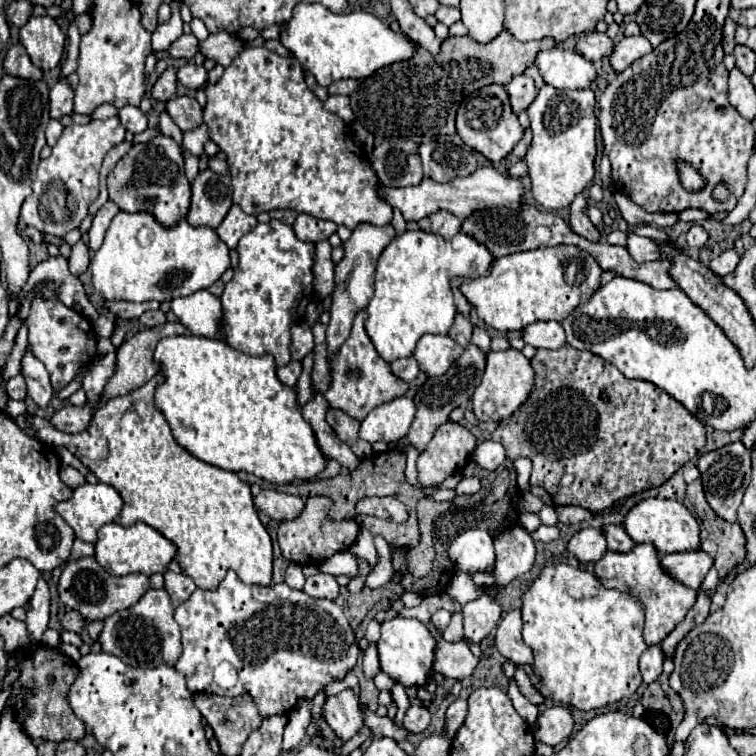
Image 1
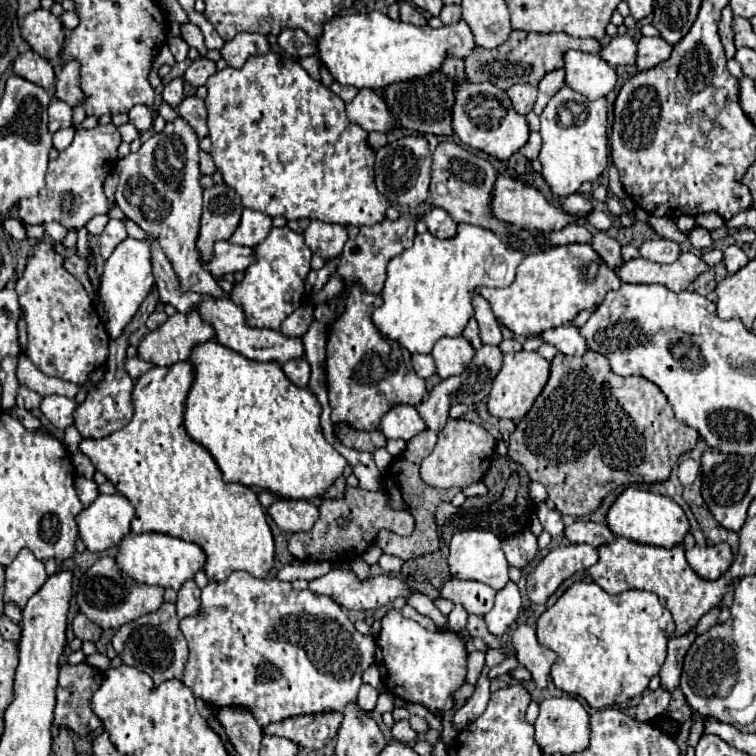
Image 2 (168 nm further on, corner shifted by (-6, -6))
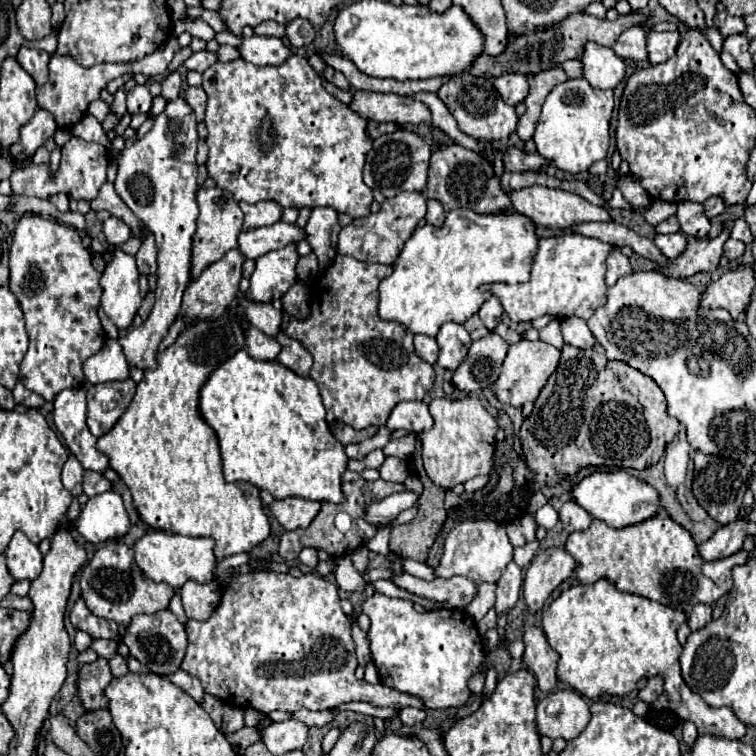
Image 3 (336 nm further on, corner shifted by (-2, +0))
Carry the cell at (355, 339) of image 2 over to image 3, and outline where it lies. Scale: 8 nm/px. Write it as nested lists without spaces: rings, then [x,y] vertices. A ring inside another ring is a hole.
[[[337,254],[327,270],[317,278],[311,296],[311,314],[307,320],[297,320],[291,314],[283,312],[283,332],[289,338],[299,340],[309,354],[313,356],[311,378],[319,384],[323,406],[327,410],[327,420],[345,422],[357,430],[369,426],[383,426],[395,404],[403,400],[423,400],[431,390],[435,372],[433,366],[425,360],[419,360],[419,354],[413,348],[413,332],[403,328],[399,322],[385,322],[377,314],[379,292],[377,286],[381,278],[391,274],[393,264],[367,264],[355,260],[353,256]]]

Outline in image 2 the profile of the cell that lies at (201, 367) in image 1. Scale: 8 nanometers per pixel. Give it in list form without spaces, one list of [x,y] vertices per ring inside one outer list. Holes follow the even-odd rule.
[[[209,340],[209,342],[203,342],[203,344],[199,344],[199,346],[193,346],[191,356],[189,356],[189,364],[193,366],[193,384],[191,384],[189,394],[187,394],[187,400],[185,400],[185,412],[183,412],[185,430],[187,430],[187,434],[191,436],[191,440],[195,440],[197,444],[201,444],[201,446],[213,456],[213,460],[217,462],[219,470],[223,472],[223,480],[225,480],[225,482],[239,482],[239,484],[243,484],[243,486],[259,486],[259,488],[277,492],[277,494],[281,494],[283,498],[313,500],[313,498],[317,498],[319,494],[323,494],[323,492],[343,474],[343,468],[347,466],[347,462],[345,462],[345,458],[323,438],[323,432],[321,432],[321,426],[319,426],[321,406],[319,406],[317,398],[315,398],[307,388],[297,388],[295,384],[291,384],[289,378],[283,374],[281,366],[279,366],[277,362],[255,362],[255,360],[243,358],[241,354],[233,352],[231,348],[227,348],[227,346],[223,346],[223,344],[215,342],[215,340]]]

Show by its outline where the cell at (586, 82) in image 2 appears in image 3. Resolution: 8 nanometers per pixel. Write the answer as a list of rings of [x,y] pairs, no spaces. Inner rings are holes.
[[[587,42],[583,50],[583,78],[593,88],[615,88],[625,76],[625,62],[611,48]]]

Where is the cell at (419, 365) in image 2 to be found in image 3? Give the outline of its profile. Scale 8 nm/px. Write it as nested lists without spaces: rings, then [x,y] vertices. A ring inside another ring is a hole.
[[[417,334],[415,336],[415,350],[417,354],[429,362],[429,364],[435,364],[437,362],[437,354],[439,354],[439,346],[437,346],[437,340],[433,336],[423,336],[423,334]]]

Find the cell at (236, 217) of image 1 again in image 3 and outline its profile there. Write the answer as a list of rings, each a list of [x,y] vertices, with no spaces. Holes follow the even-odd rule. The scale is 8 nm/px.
[[[261,200],[261,202],[257,202],[257,204],[241,202],[239,206],[241,206],[241,210],[245,212],[243,230],[261,228],[261,226],[271,226],[271,224],[279,222],[279,220],[281,220],[281,214],[283,214],[281,204],[275,202],[275,200]]]

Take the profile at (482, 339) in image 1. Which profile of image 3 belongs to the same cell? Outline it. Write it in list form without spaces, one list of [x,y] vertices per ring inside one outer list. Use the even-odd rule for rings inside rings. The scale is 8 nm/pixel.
[[[491,296],[479,310],[479,318],[483,320],[483,324],[493,330],[499,322],[501,322],[501,316],[503,316],[503,306],[499,302],[497,296]]]

